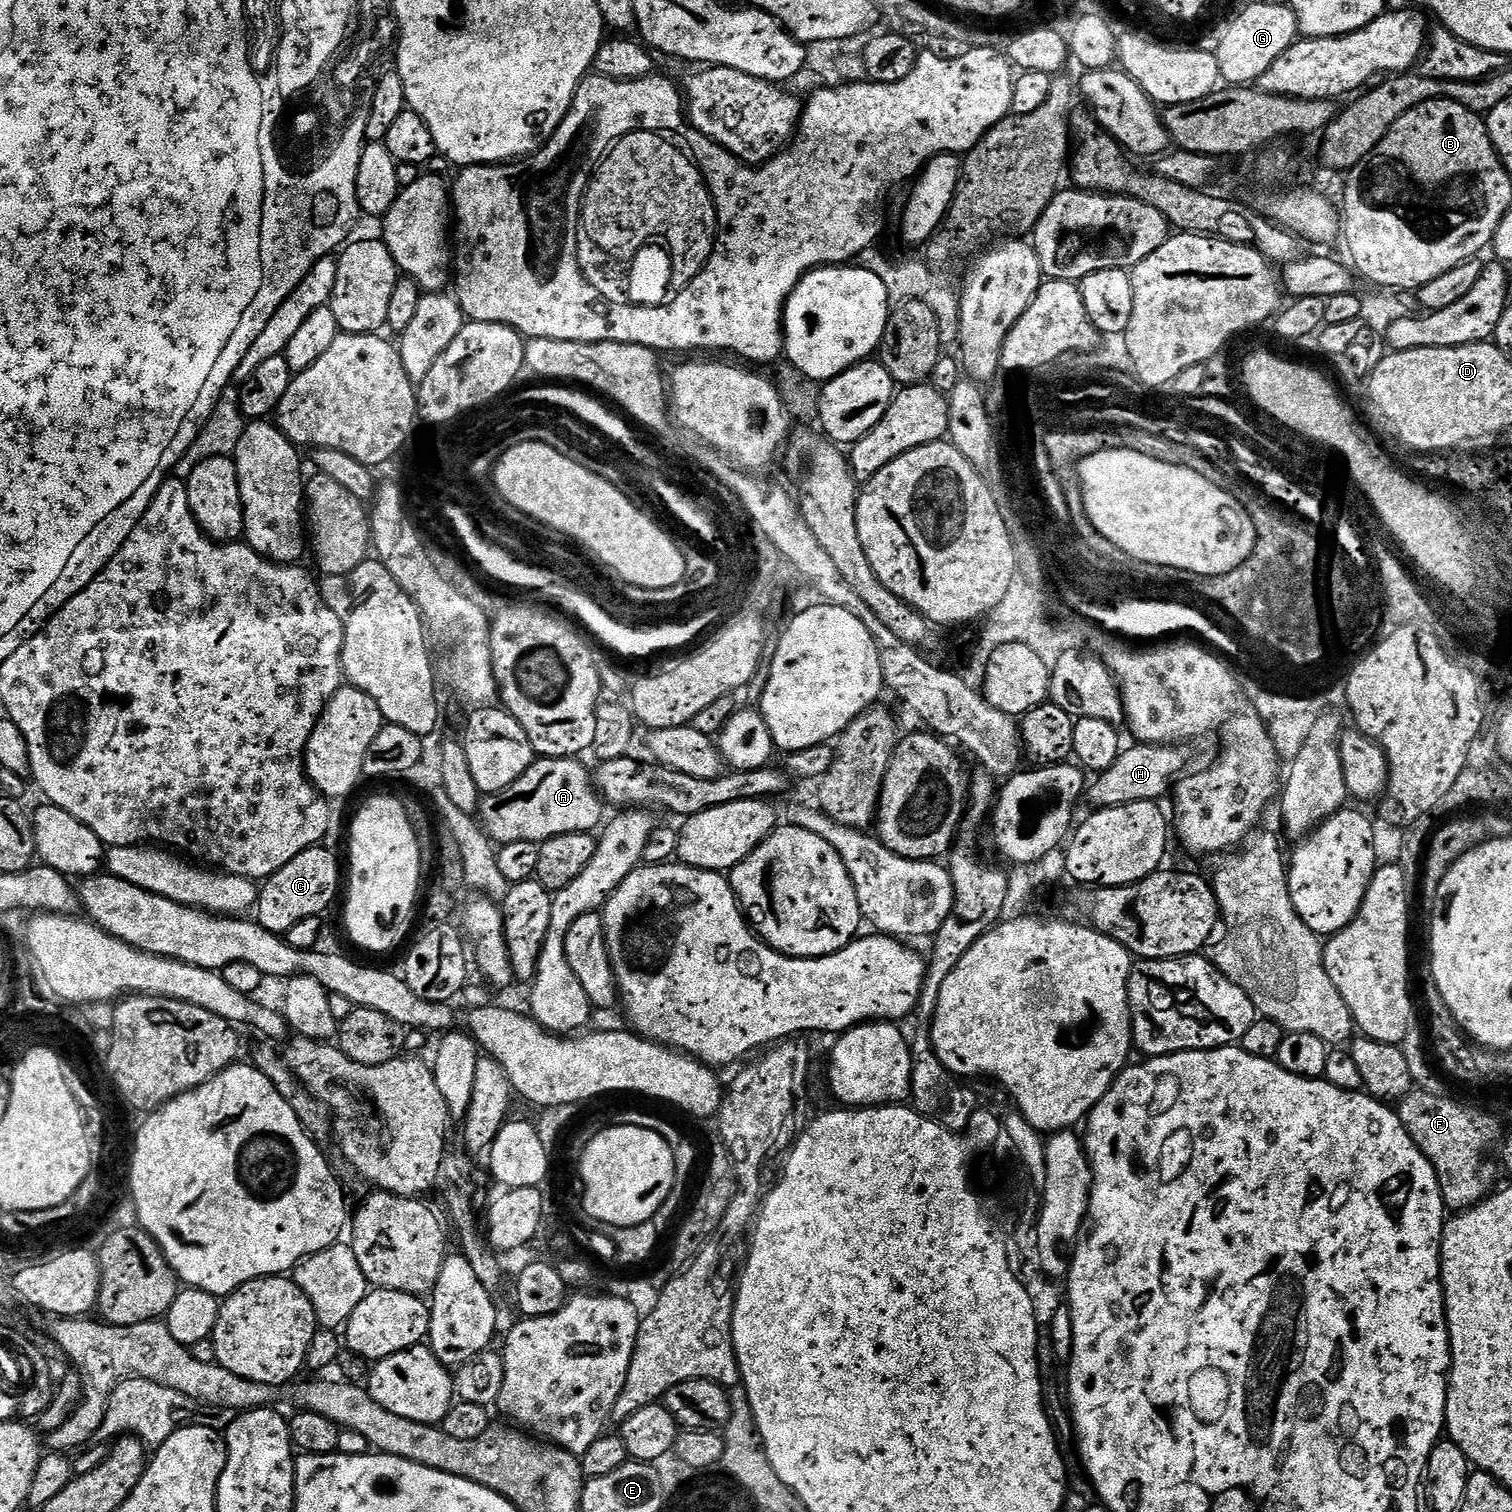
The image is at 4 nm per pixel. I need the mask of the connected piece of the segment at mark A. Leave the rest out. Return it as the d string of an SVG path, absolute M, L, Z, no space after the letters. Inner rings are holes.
M565 758L563 760L537 759L532 767L526 770L526 774L522 774L522 778L518 778L518 782L506 786L506 790L487 793L480 801L478 820L488 838L497 845L509 844L510 842L540 844L555 836L570 834L571 832L595 833L605 819L604 811L606 811L606 808L596 790L593 773L589 769L587 772L579 764L580 762L576 758Z

